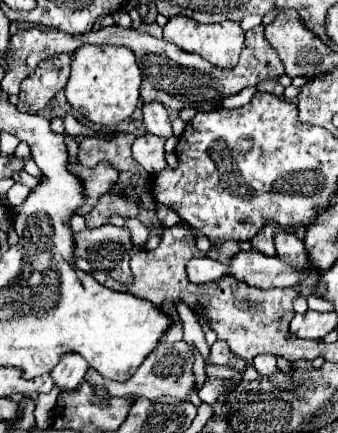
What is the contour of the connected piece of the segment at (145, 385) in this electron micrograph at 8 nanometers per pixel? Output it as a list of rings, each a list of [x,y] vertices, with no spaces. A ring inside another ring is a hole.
[[[161,341],[153,353],[143,361],[143,365],[139,365],[139,369],[123,383],[119,381],[107,381],[103,377],[99,377],[99,373],[95,373],[93,369],[89,369],[87,373],[87,381],[91,385],[99,385],[99,387],[105,387],[113,397],[125,397],[125,395],[135,395],[135,397],[147,397],[151,401],[155,401],[157,397],[163,397],[163,395],[171,395],[171,397],[177,397],[177,399],[187,399],[193,391],[195,391],[195,375],[193,375],[193,349],[183,343],[183,341],[177,341],[177,343],[165,343]]]

